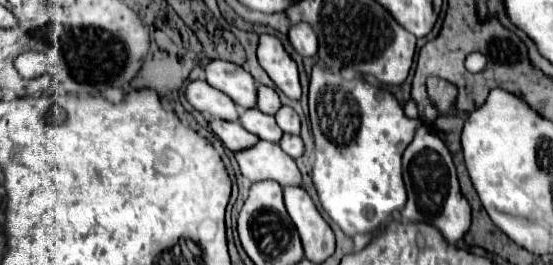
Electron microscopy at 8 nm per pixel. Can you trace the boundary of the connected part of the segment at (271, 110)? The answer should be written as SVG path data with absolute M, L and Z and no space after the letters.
M259 85L259 93L257 93L257 109L267 113L267 115L275 115L277 109L281 109L281 101L279 95L265 85Z

